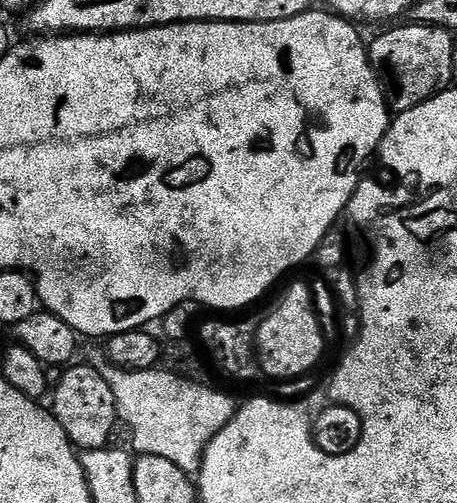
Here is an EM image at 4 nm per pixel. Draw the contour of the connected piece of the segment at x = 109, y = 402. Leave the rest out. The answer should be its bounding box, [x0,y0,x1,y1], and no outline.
[50,365,118,450]

